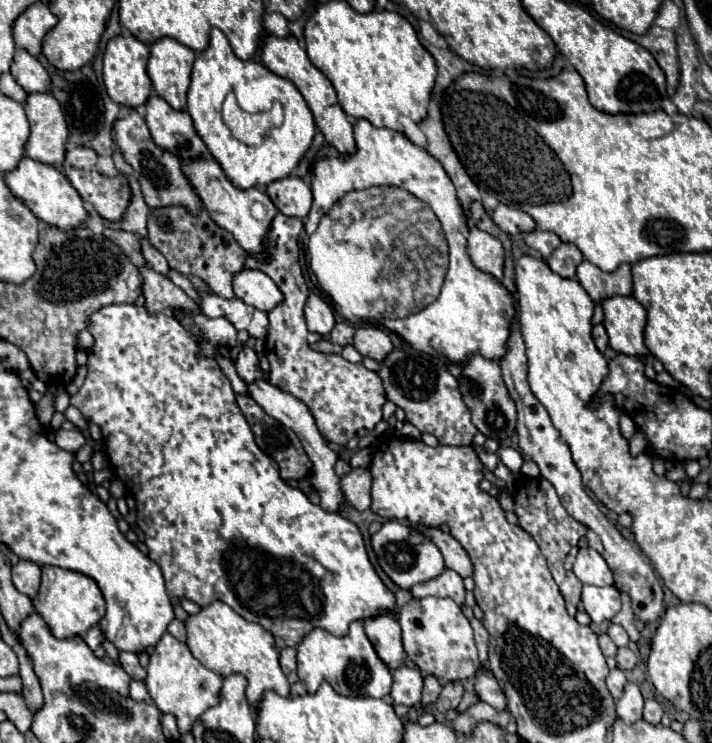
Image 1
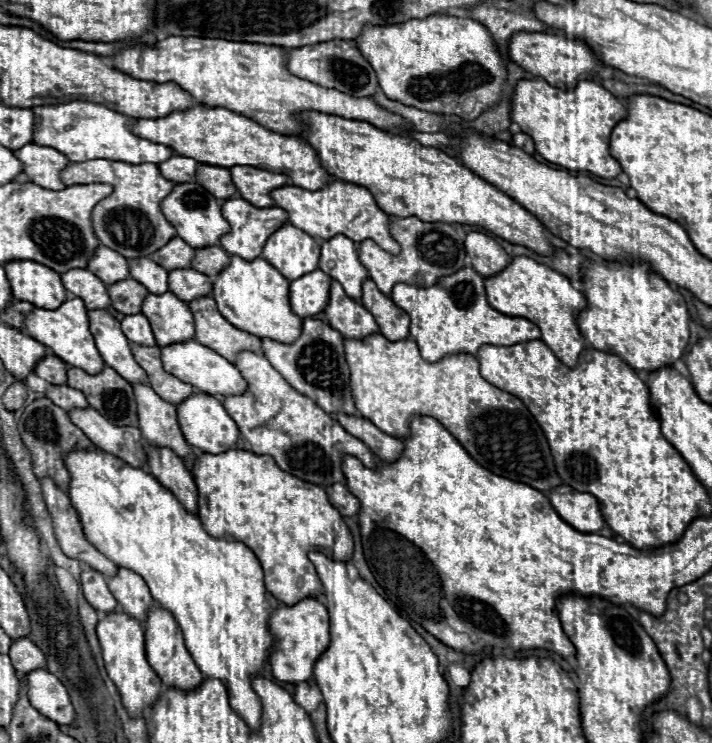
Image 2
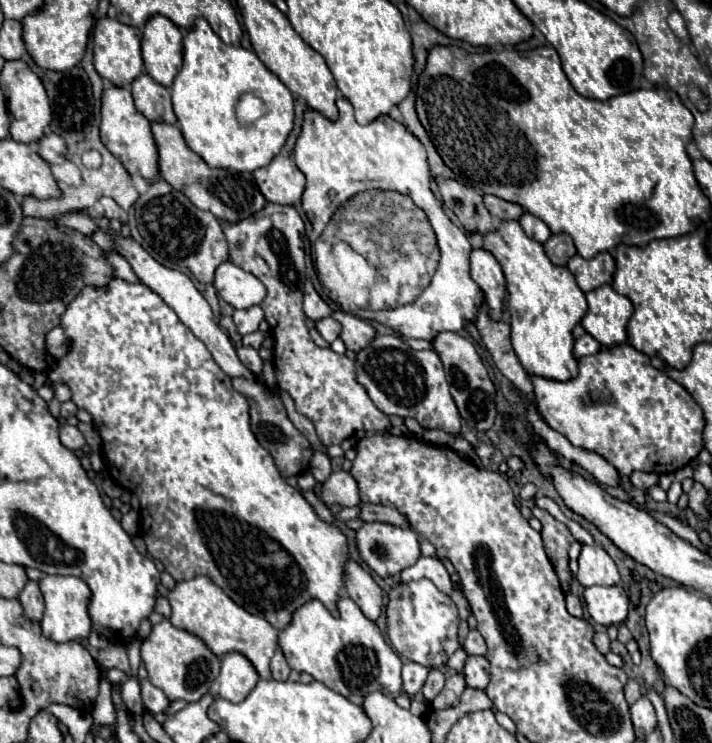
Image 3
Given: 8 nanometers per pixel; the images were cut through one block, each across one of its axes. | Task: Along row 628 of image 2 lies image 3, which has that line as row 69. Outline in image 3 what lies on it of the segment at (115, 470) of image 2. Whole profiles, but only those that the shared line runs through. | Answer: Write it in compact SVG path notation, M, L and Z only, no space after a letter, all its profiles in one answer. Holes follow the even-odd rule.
M198 18L194 30L184 36L184 66L172 84L172 104L190 150L202 156L210 168L232 168L236 172L264 168L278 156L294 128L290 88L254 52L224 44L204 18ZM242 92L254 92L268 108L250 128L242 128L236 120L236 102Z

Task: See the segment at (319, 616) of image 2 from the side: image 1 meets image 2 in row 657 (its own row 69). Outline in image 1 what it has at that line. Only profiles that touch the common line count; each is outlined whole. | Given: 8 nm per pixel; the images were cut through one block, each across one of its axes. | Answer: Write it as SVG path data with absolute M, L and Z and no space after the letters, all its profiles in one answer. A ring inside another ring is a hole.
M268 34L264 44L262 44L262 62L264 66L268 66L274 74L282 76L282 78L288 78L294 82L294 86L300 90L300 94L304 96L308 108L312 110L312 116L316 120L316 126L322 130L324 138L334 146L338 148L338 152L342 154L350 154L354 152L354 136L352 136L352 122L350 118L346 116L346 112L342 110L342 106L338 104L338 98L336 98L336 90L332 86L332 82L310 62L306 50L298 44L298 40L290 34L286 38L278 38L274 34Z

